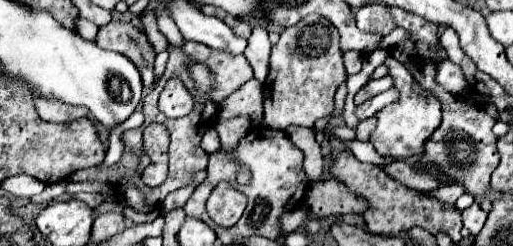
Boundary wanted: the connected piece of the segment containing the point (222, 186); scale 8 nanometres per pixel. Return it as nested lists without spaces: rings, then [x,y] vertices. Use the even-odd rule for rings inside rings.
[[[220,182],[210,194],[206,203],[206,210],[208,216],[218,226],[230,228],[242,216],[244,206],[246,206],[246,196],[242,196],[242,192],[238,192],[230,184]]]

